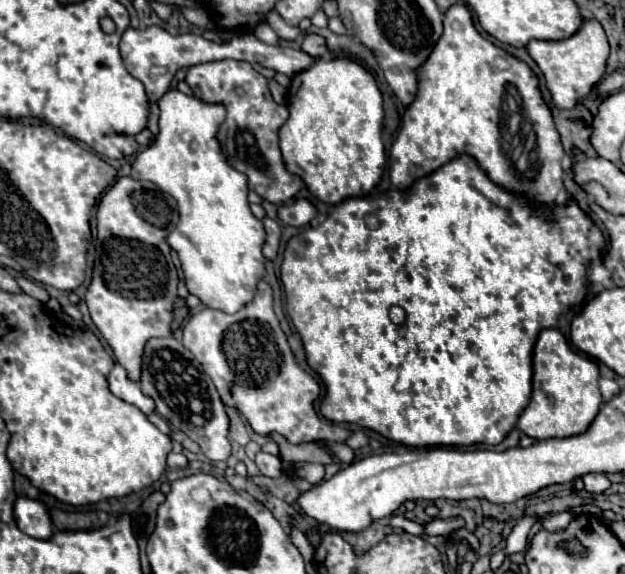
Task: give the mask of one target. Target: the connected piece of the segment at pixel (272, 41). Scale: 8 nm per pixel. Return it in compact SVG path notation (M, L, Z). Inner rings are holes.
M266 22L259 23L253 33L260 41L269 45L277 46L280 42L275 31Z

